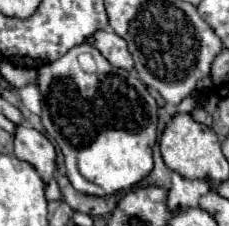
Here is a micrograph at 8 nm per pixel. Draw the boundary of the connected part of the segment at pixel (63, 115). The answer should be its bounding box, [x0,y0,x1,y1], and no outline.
[37,43,157,195]

